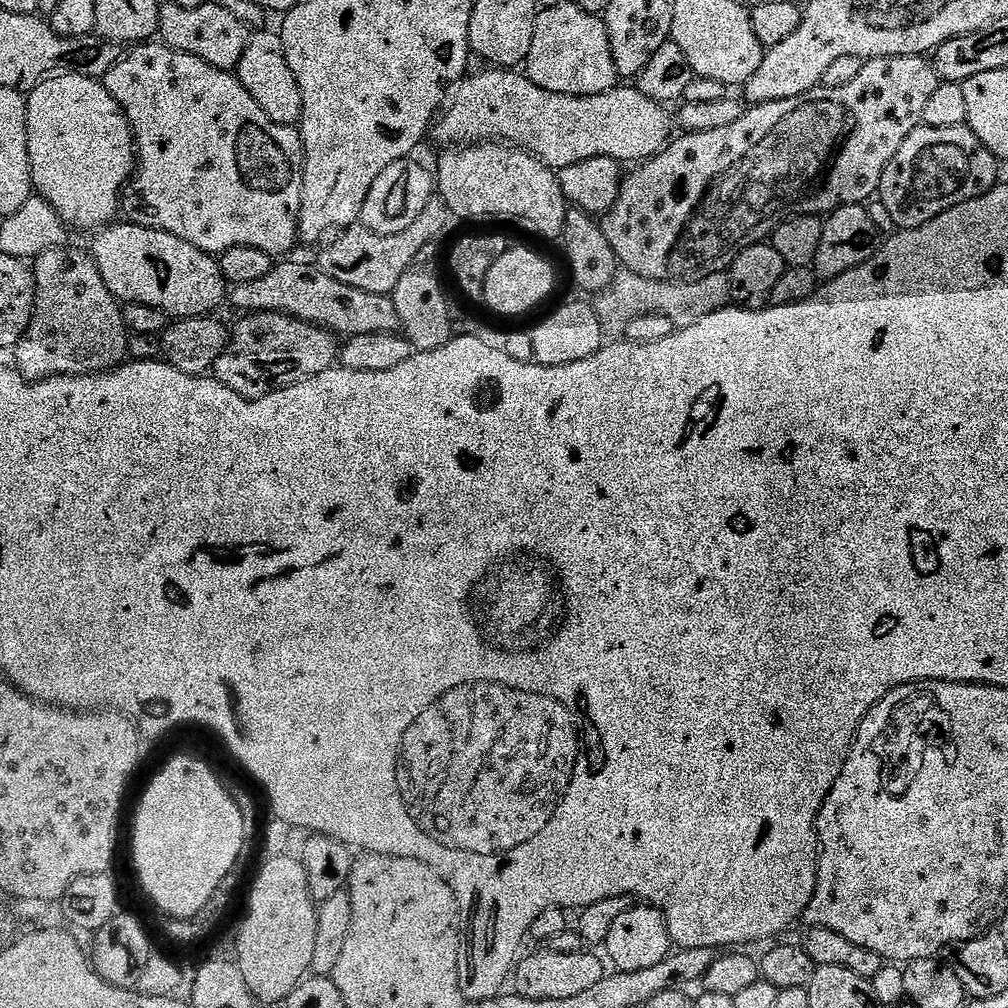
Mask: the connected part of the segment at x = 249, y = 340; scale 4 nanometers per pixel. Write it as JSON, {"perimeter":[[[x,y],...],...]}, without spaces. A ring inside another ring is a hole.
{"perimeter":[[[259,313],[258,320],[264,324],[255,324],[255,319],[248,318],[245,324],[233,327],[230,332],[230,343],[226,351],[220,355],[218,378],[230,390],[238,393],[252,393],[264,396],[270,391],[268,384],[272,380],[272,372],[267,368],[268,360],[292,360],[292,368],[296,374],[317,376],[327,368],[333,367],[338,360],[338,340],[326,328],[317,328],[304,320],[296,320],[293,316],[281,315],[276,328],[268,323],[274,320],[273,313]]]}

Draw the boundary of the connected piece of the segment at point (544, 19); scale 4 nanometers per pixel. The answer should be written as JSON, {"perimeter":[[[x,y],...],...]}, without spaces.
{"perimeter":[[[574,2],[543,9],[536,18],[526,75],[542,90],[567,96],[597,96],[617,87],[618,77],[610,50],[608,27],[603,19],[582,10]]]}

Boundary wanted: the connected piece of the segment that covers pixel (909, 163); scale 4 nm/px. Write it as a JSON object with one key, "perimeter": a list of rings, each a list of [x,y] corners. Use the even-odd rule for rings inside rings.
{"perimeter":[[[971,128],[914,129],[882,174],[879,203],[890,210],[897,229],[921,228],[946,210],[995,188],[1001,165]]]}

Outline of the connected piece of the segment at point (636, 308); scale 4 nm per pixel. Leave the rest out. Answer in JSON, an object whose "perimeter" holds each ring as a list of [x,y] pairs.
{"perimeter":[[[624,270],[613,278],[612,285],[595,297],[594,307],[605,333],[617,332],[620,334],[623,333],[624,327],[630,322],[634,322],[634,318],[651,312],[660,312],[664,316],[673,318],[692,315],[692,317],[699,318],[718,308],[725,307],[729,303],[731,290],[731,279],[724,274],[708,276],[705,280],[695,282],[680,282],[673,287],[667,280],[653,281]]]}

